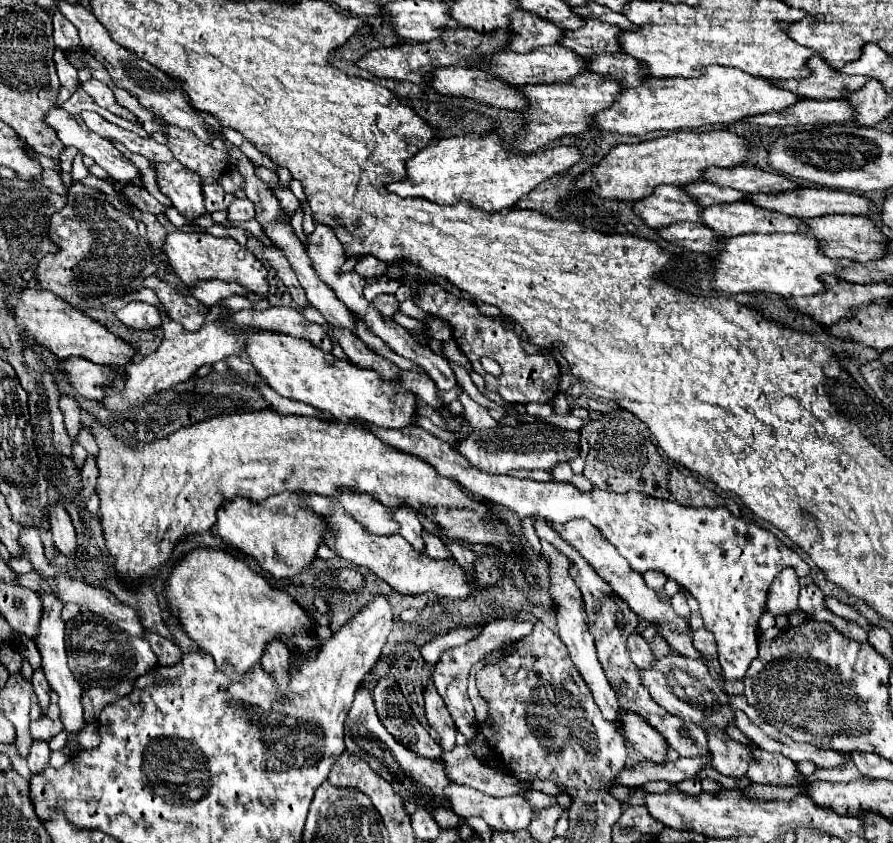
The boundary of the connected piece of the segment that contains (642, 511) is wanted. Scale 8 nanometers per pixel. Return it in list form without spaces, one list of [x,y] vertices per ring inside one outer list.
[[[367,425],[367,427],[383,443],[399,449],[401,453],[419,457],[425,463],[429,463],[435,471],[439,471],[439,475],[459,481],[459,485],[469,495],[483,497],[497,505],[503,505],[503,507],[515,511],[521,519],[523,517],[531,519],[531,517],[539,515],[553,523],[565,523],[565,521],[583,517],[583,519],[591,521],[597,529],[601,529],[601,533],[607,537],[607,541],[611,541],[617,547],[617,551],[629,561],[629,565],[635,571],[639,571],[639,573],[645,573],[649,569],[663,571],[669,579],[677,581],[681,587],[691,591],[691,595],[697,599],[705,627],[715,635],[717,649],[719,649],[719,663],[723,667],[723,677],[727,681],[739,681],[745,675],[745,671],[749,669],[751,661],[757,659],[757,629],[759,629],[761,607],[767,599],[767,591],[769,591],[773,579],[777,577],[777,573],[783,567],[809,569],[809,565],[793,549],[789,549],[783,541],[779,541],[771,531],[765,531],[753,523],[745,523],[741,517],[735,517],[727,507],[695,509],[695,507],[683,507],[673,501],[659,501],[657,497],[647,497],[647,495],[635,493],[635,491],[619,495],[619,493],[593,489],[589,493],[583,493],[571,483],[559,483],[559,481],[537,483],[531,479],[517,479],[517,477],[509,477],[509,475],[489,475],[489,473],[475,469],[469,461],[463,461],[463,457],[459,457],[459,453],[455,453],[449,443],[437,439],[435,435],[427,433],[419,425],[409,425],[405,429],[379,429],[377,425]]]

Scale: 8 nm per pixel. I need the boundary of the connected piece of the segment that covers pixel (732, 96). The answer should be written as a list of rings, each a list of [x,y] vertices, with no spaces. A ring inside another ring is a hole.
[[[711,65],[711,69],[703,69],[703,75],[695,79],[649,79],[641,87],[623,91],[611,109],[597,113],[597,127],[619,135],[647,135],[661,129],[699,129],[705,125],[735,123],[753,115],[785,111],[801,99],[803,97],[797,93],[785,91],[765,77],[747,75],[735,67]]]

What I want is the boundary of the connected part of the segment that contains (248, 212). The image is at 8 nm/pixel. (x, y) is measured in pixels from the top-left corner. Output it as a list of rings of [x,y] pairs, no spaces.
[[[247,197],[235,199],[227,211],[229,211],[229,215],[227,215],[229,221],[249,221],[255,217],[255,205]]]

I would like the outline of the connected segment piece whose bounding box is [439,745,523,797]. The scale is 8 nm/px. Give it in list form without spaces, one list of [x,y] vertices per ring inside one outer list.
[[[457,745],[451,751],[443,751],[439,761],[443,761],[443,765],[447,767],[447,777],[451,777],[453,783],[475,787],[485,795],[507,797],[523,789],[523,783],[515,781],[513,775],[503,775],[491,767],[481,765],[481,759],[467,745]]]

